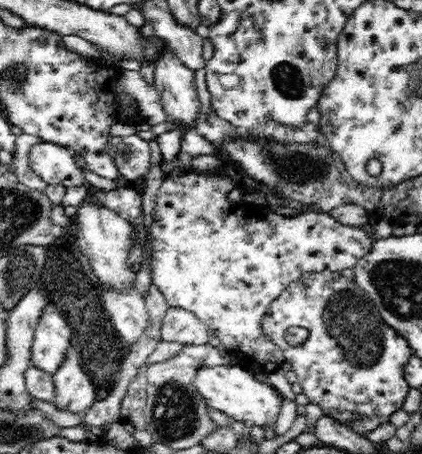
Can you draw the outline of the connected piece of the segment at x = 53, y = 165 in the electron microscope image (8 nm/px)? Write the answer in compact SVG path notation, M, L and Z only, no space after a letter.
M39 142L28 150L30 169L49 185L69 187L87 186L83 170L79 168L68 148L55 142Z

